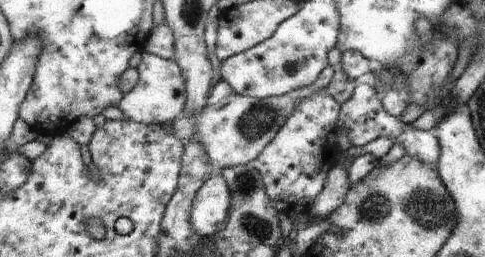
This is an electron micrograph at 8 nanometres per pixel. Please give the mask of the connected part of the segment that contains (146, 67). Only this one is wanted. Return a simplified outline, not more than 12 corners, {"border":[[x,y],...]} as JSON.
{"border":[[144,54],[117,108],[130,121],[182,117],[186,86],[174,60]]}

